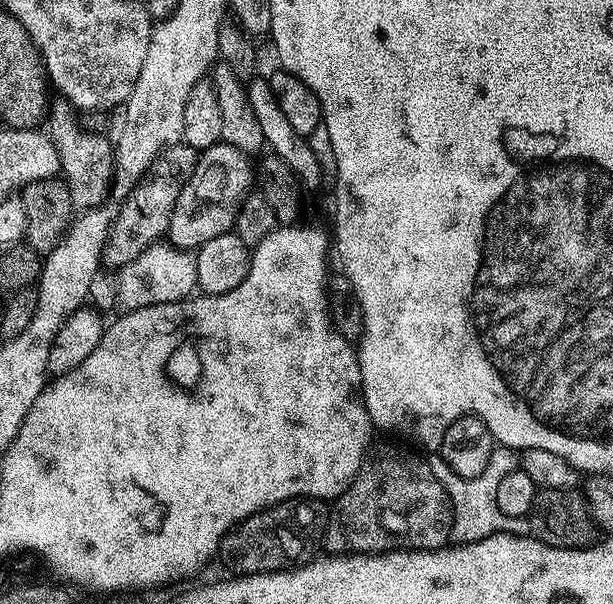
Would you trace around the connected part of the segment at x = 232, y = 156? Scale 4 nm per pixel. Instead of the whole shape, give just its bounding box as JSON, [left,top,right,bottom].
[166,142,254,250]

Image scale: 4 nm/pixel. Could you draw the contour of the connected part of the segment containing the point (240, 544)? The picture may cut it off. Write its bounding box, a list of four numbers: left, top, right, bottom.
[218,500,329,576]

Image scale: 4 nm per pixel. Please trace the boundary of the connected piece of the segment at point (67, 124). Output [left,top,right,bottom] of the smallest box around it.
[46,98,116,210]

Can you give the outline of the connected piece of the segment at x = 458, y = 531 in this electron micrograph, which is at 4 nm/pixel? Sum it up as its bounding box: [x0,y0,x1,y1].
[447,446,529,543]

